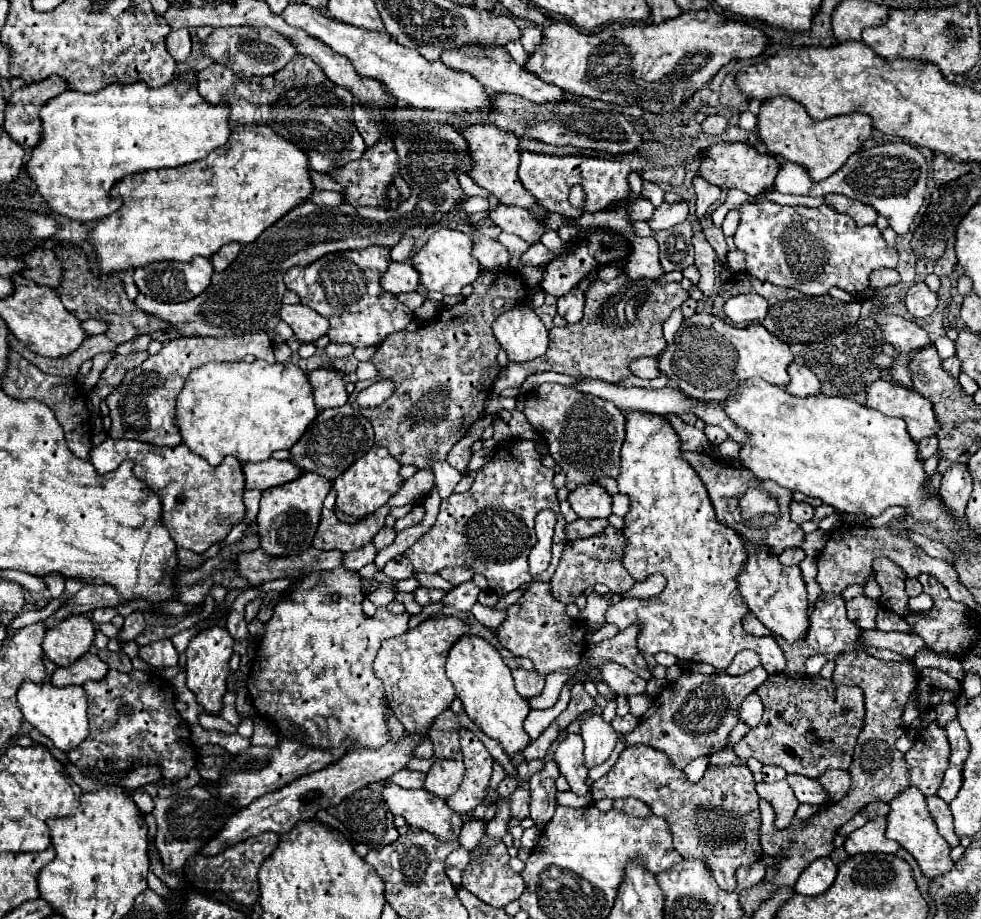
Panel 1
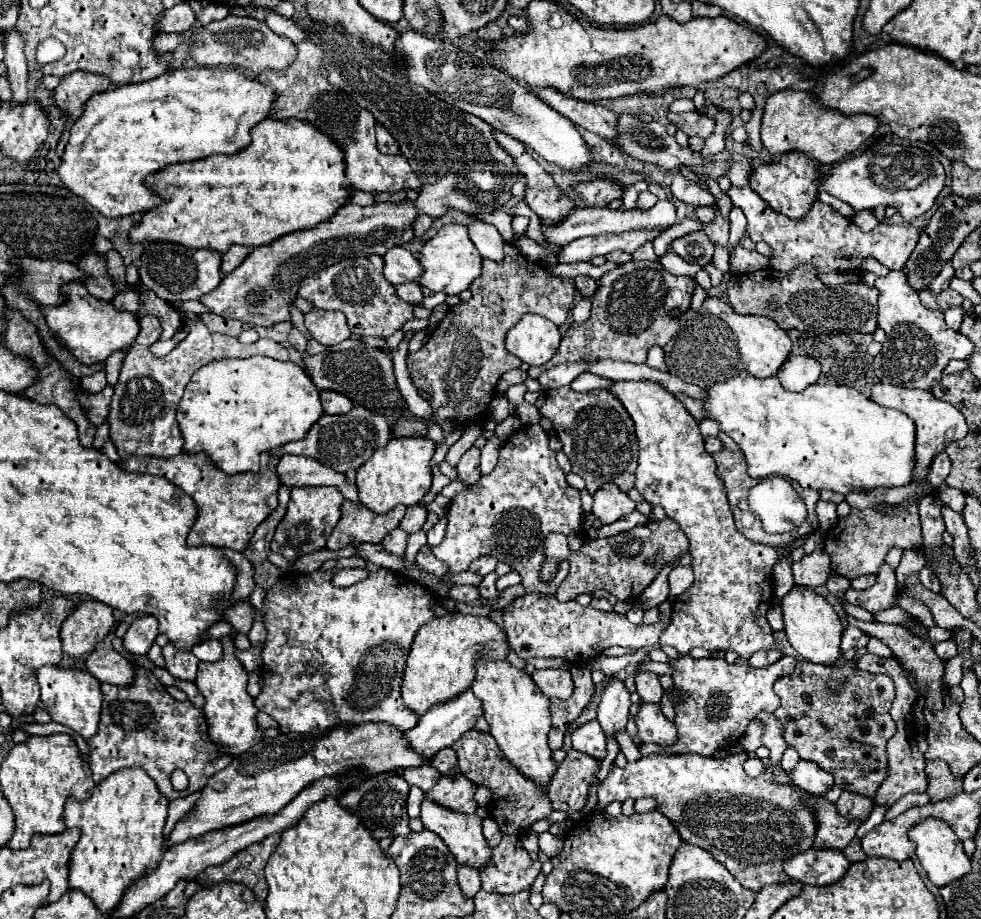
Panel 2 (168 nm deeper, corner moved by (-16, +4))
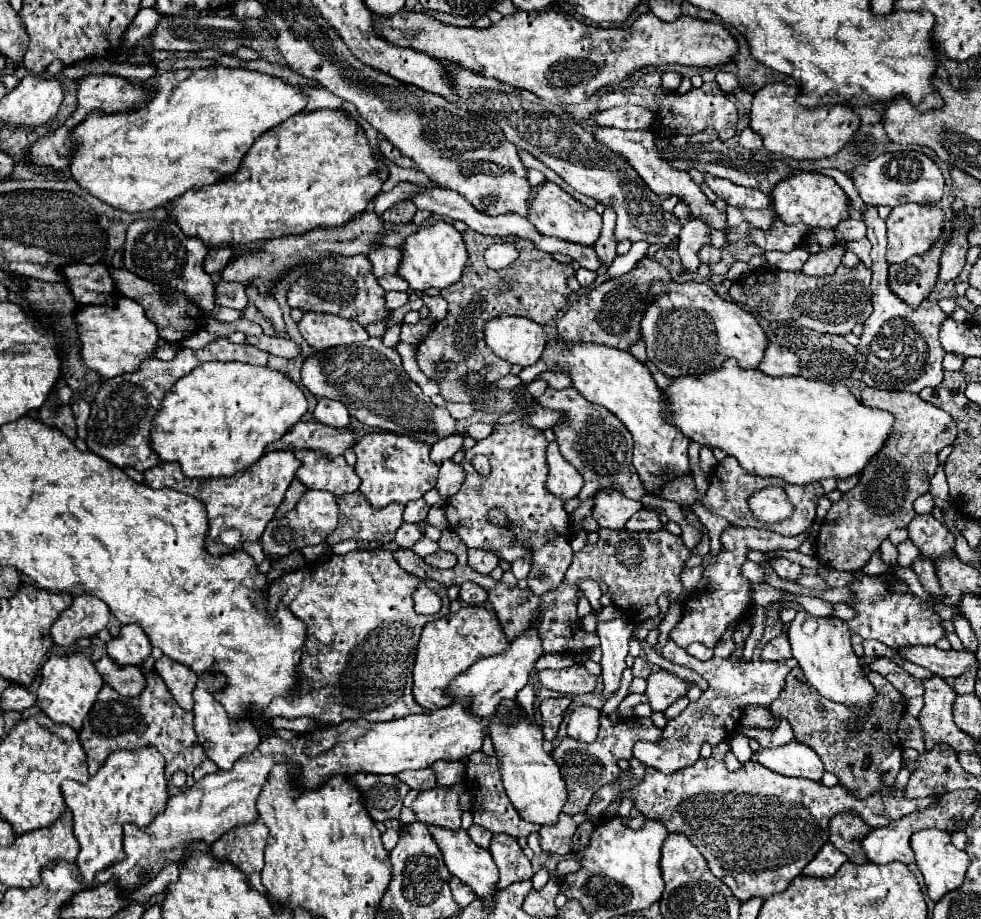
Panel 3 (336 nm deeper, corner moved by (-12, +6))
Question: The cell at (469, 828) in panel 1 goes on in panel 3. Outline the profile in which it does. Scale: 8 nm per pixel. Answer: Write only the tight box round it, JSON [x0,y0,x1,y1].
[468,825,492,849]

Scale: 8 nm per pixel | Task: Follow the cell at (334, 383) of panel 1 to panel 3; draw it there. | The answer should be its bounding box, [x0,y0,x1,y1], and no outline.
[314,399,350,429]

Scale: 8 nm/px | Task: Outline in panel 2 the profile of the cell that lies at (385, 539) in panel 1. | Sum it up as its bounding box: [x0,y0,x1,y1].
[400,505,426,535]

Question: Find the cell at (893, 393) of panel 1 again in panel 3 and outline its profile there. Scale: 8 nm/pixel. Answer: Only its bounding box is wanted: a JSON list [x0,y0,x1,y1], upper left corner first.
[816,387,958,571]

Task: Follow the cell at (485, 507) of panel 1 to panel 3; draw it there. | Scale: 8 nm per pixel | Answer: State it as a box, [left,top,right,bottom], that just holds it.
[446,421,572,593]

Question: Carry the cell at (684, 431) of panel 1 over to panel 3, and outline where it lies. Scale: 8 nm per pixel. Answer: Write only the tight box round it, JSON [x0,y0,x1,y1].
[700,447,718,473]

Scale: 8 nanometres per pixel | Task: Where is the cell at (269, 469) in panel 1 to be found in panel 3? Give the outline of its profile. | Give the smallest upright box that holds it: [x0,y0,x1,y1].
[294,449,360,497]

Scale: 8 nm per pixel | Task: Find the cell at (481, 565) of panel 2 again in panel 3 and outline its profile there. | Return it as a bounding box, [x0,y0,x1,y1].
[468,549,500,575]

